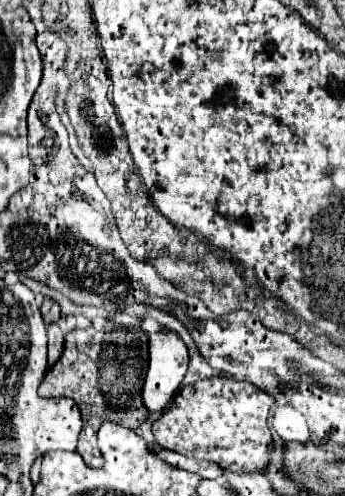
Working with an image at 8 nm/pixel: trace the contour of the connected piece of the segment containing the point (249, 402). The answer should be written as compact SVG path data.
M210 378L210 380L198 380L196 384L182 386L176 394L176 398L170 402L166 412L152 424L152 432L156 436L156 442L172 452L184 454L188 458L206 460L218 464L222 470L234 470L234 472L258 472L266 466L270 458L270 428L268 428L268 414L274 404L274 398L260 388L238 382L232 378Z

